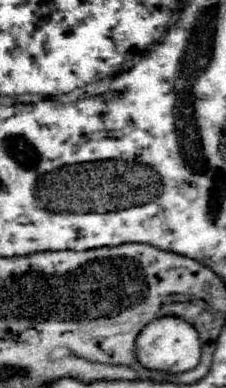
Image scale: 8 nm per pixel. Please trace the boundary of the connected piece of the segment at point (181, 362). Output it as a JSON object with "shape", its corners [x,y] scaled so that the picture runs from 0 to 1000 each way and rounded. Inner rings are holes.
{"shape":[[[739,809],[730,820],[695,820],[695,830],[650,830],[606,861],[606,933],[650,954],[712,954],[712,959],[819,959],[854,954],[889,923],[889,876],[872,845],[836,835],[819,820],[765,820]]]}

